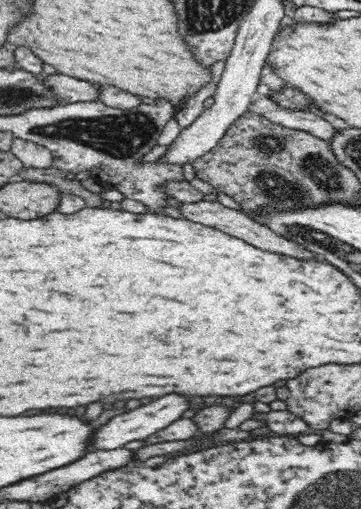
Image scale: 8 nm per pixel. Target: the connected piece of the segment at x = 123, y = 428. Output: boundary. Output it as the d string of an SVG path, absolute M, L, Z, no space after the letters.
M169 394L169 396L163 396L151 404L145 404L137 410L131 410L127 414L119 414L115 418L111 418L105 426L97 428L95 430L95 436L91 438L91 450L113 450L113 448L121 448L125 446L127 442L133 442L133 440L143 440L147 436L151 436L153 432L157 430L163 430L167 424L175 422L177 418L181 418L183 410L189 408L189 400L185 396L179 396L179 394Z

